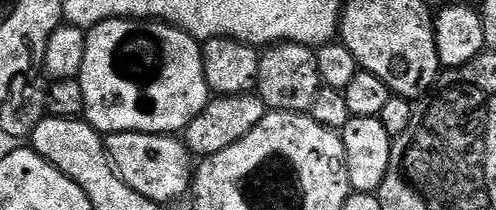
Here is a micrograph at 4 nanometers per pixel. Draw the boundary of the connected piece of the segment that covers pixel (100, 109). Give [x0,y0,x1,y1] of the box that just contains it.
[77,20,212,134]

